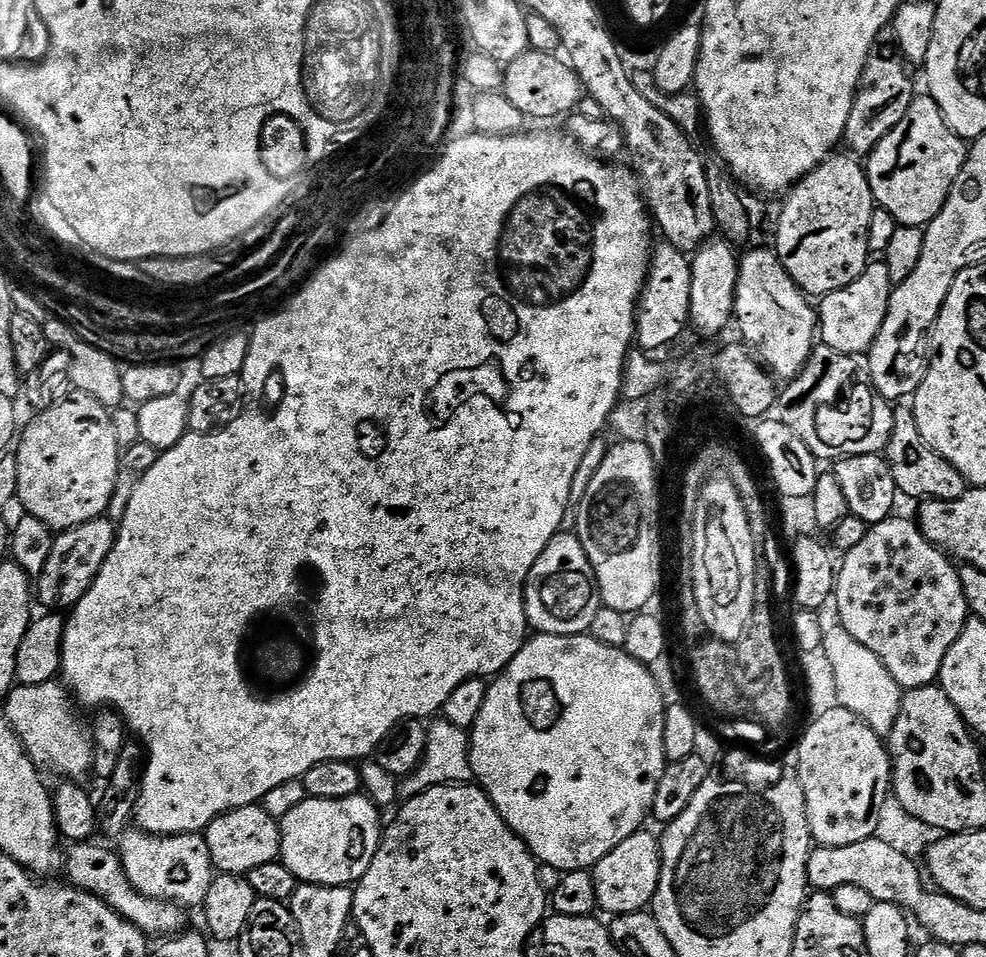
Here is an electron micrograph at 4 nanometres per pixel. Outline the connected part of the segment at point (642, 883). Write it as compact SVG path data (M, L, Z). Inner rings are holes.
M648 831L630 834L626 842L618 842L606 858L596 863L592 877L598 894L596 906L601 913L609 912L609 917L615 918L631 912L643 912L651 905L660 877L660 842L657 833Z

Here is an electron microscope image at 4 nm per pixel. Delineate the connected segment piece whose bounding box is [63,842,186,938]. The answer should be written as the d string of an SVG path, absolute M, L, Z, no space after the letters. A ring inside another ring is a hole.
M72 842L67 845L64 858L63 871L68 872L66 876L67 883L73 888L81 888L84 892L94 894L106 902L122 918L126 918L138 930L142 930L145 936L149 938L168 938L173 934L179 934L185 931L184 924L185 909L178 904L172 904L168 900L159 900L150 898L142 894L130 882L130 878L124 869L124 861L120 859L115 851L103 848L97 842Z

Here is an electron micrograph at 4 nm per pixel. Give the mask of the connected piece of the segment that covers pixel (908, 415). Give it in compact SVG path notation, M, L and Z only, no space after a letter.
M900 406L892 414L892 433L886 449L886 459L894 474L897 493L901 497L913 496L916 502L926 500L953 500L962 498L966 490L966 477L946 458L942 458L922 438L922 430L918 430L918 422L914 418L911 407Z

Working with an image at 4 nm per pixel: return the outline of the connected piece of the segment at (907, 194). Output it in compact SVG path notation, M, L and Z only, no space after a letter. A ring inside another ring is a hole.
M927 94L913 95L902 122L898 122L867 157L866 171L873 201L890 210L897 225L924 228L938 218L942 206L946 206L954 178L958 178L968 150L966 141L950 130L938 102Z

